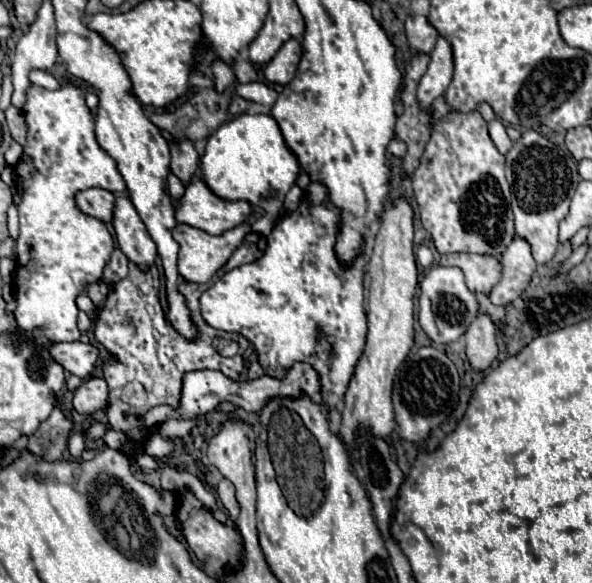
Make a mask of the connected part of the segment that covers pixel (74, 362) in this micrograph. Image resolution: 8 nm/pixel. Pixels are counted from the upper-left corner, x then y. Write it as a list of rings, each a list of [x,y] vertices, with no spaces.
[[[81,341],[49,343],[47,351],[49,351],[51,359],[57,361],[65,371],[69,371],[71,375],[77,375],[81,379],[85,379],[93,373],[93,367],[95,367],[95,361],[99,355],[99,351],[93,345],[81,343]]]

